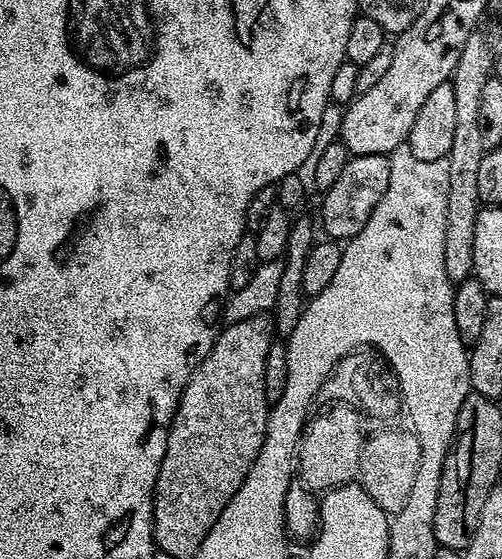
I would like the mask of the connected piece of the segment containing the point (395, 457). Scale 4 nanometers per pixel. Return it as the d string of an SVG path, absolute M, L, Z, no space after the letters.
M385 429L378 433L377 438L364 435L359 443L359 461L355 461L355 478L389 515L398 513L405 505L421 463L419 441L412 432L406 432Z

